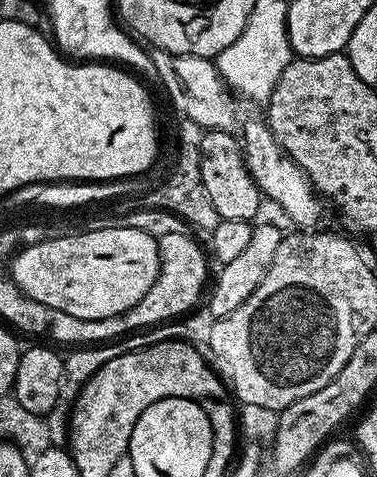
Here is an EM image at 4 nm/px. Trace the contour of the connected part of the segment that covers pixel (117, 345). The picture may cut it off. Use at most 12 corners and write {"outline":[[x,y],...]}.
{"outline":[[202,314],[64,356],[59,396],[45,420],[50,444],[68,438],[77,396],[105,363],[159,342],[208,346]]}

